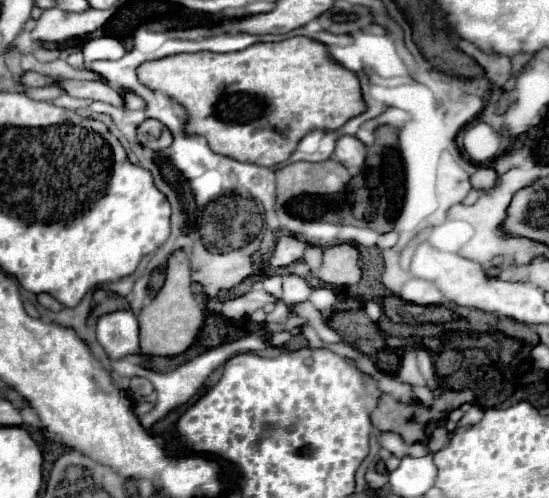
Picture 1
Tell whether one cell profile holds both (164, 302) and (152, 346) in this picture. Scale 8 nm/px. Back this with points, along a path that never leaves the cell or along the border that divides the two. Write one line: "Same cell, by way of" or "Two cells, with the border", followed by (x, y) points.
Same cell, by way of (158, 324)

